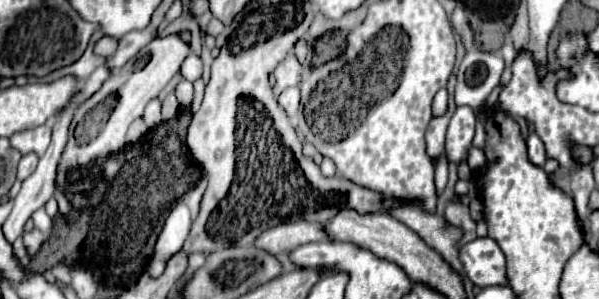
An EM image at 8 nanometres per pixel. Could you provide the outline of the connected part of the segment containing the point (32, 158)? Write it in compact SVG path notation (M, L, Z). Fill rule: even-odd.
M34 153L24 155L24 157L20 159L20 163L18 163L18 179L24 181L26 177L30 177L30 175L34 173L36 165L38 165L38 155L34 155Z

